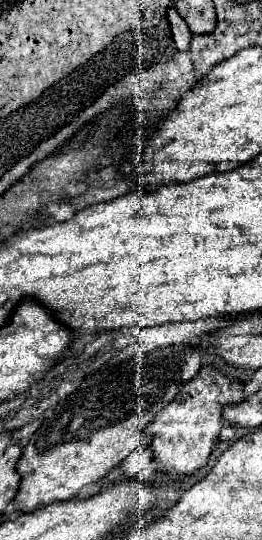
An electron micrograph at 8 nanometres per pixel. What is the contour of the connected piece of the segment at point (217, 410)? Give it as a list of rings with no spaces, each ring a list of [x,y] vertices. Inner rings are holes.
[[[213,365],[201,367],[201,371],[189,383],[183,385],[177,399],[173,399],[173,403],[169,403],[169,407],[165,407],[157,415],[157,419],[149,423],[149,427],[145,427],[145,431],[153,435],[151,449],[153,449],[153,457],[159,469],[173,475],[185,475],[185,473],[193,473],[205,467],[219,439],[219,431],[225,423],[223,413],[221,413],[223,405],[241,403],[241,401],[243,401],[241,381],[225,377]]]

